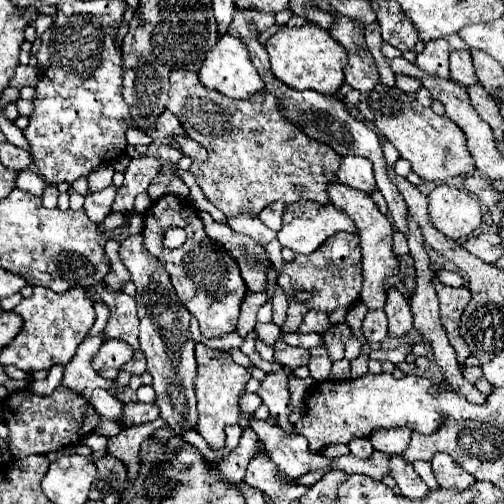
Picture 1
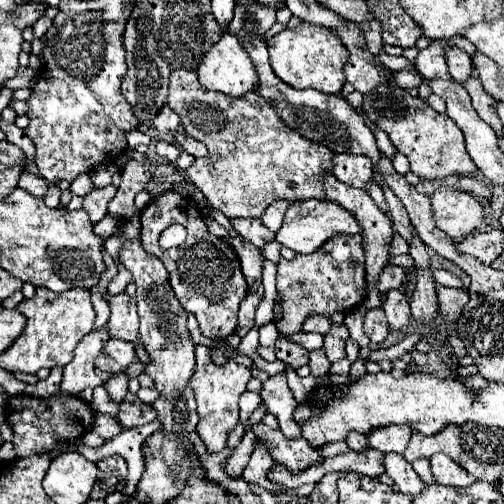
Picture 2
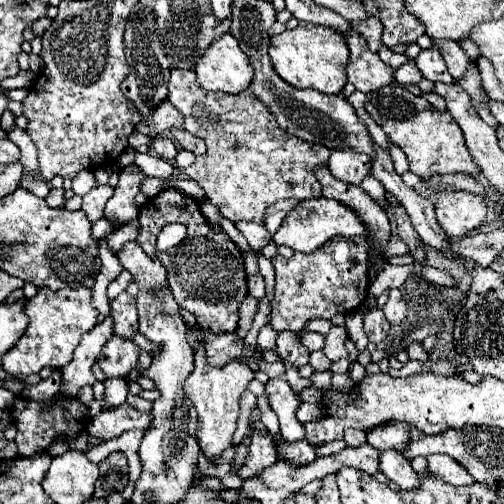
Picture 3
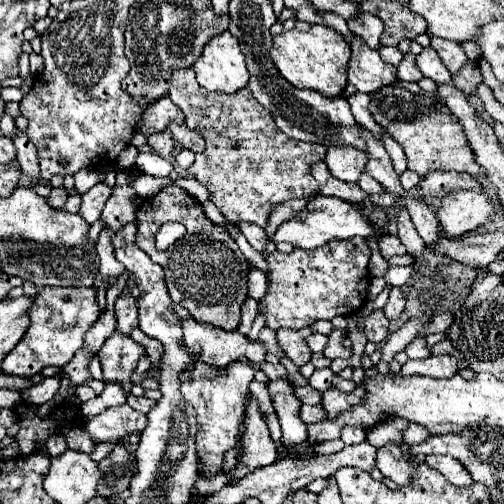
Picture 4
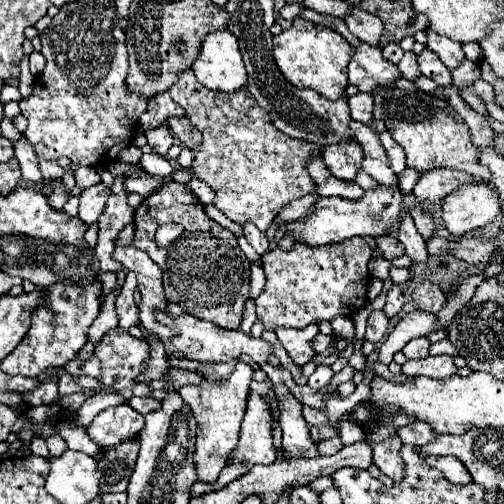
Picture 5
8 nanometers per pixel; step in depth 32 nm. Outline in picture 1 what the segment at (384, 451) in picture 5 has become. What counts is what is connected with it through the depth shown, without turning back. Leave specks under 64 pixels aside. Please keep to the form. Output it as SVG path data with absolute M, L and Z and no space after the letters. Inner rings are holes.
M390 456L390 476L396 480L400 492L408 498L420 498L428 494L428 486L414 472L412 464L408 464L402 456Z

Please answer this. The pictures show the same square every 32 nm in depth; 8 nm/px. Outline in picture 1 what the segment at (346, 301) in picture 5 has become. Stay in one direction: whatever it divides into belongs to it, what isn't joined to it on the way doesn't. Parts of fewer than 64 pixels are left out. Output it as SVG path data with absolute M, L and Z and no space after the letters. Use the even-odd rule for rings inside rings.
M340 232L336 236L330 236L316 252L302 256L298 254L291 262L284 262L280 274L278 274L278 286L284 290L288 298L288 314L280 330L284 334L298 332L298 326L306 312L320 310L320 312L334 312L338 308L350 308L360 300L360 288L362 288L362 250L360 250L360 236L358 234L346 234ZM308 292L312 294L310 300L298 302L298 294Z

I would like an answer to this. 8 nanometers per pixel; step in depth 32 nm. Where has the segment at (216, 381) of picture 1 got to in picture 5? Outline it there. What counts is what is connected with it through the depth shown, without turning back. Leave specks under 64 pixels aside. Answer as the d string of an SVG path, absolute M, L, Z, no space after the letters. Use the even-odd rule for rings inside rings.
M238 362L230 378L224 380L222 384L210 384L208 380L202 380L200 384L182 386L178 390L182 400L192 408L192 414L198 422L198 436L196 436L196 450L194 450L194 468L196 468L198 482L214 484L230 452L236 448L240 424L244 418L244 408L248 402L250 382L252 382L252 366L246 362Z

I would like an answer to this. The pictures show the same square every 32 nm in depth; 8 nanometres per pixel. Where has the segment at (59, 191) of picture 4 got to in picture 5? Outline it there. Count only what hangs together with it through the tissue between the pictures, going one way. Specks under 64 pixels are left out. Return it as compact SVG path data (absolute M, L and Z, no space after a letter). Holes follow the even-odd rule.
M54 188L54 192L48 196L48 204L54 206L56 210L62 210L66 200L68 200L68 192L62 190L62 188Z

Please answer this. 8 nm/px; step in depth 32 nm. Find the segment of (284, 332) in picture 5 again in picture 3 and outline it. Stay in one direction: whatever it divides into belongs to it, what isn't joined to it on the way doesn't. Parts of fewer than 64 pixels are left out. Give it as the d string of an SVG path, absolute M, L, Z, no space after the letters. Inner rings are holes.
M280 332L278 354L280 354L280 358L292 362L294 366L304 366L310 360L310 352L300 342L300 334L296 334L296 332Z

